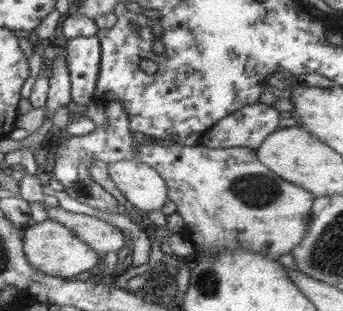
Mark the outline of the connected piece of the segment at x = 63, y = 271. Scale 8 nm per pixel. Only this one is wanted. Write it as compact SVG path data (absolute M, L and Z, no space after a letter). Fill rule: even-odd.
M49 219L27 228L24 236L24 253L28 257L28 263L38 273L65 279L73 279L77 274L87 272L100 262L97 259L99 253L88 243L77 238L69 227Z

